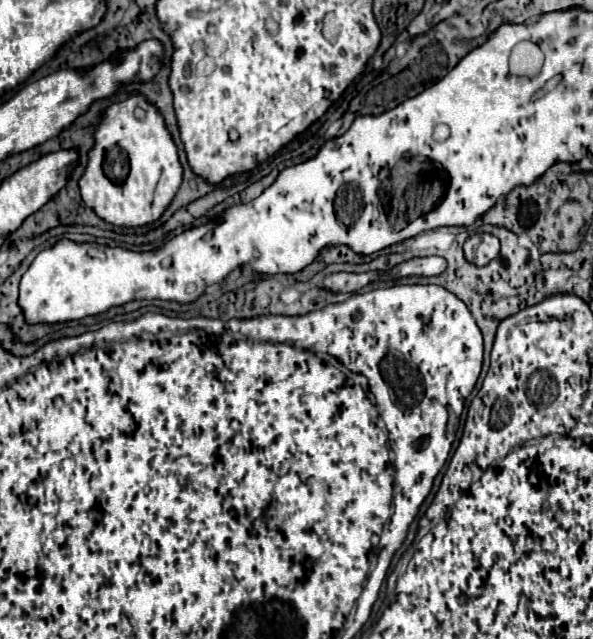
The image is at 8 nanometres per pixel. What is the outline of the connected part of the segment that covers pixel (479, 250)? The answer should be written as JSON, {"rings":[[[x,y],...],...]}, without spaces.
{"rings":[[[474,233],[464,243],[464,255],[476,265],[486,265],[500,251],[500,241],[492,233]]]}

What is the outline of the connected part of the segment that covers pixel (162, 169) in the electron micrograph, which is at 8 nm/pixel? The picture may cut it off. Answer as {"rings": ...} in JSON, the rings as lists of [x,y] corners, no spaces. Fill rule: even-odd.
{"rings":[[[140,93],[110,103],[94,127],[94,145],[88,151],[88,165],[78,181],[84,203],[112,225],[140,227],[154,223],[164,213],[180,183],[182,165],[178,149],[160,109]],[[136,105],[146,109],[146,119],[134,117]]]}

